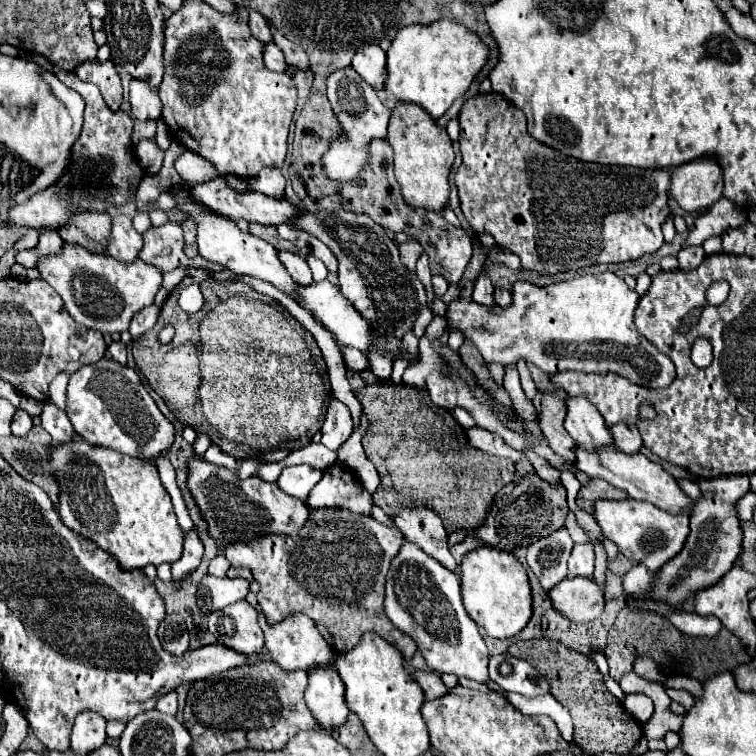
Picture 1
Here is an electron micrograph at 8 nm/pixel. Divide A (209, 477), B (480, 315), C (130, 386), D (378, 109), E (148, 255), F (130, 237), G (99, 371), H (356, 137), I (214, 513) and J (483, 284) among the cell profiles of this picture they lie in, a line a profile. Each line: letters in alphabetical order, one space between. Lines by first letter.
A I
B
C G
D H
E
F
J

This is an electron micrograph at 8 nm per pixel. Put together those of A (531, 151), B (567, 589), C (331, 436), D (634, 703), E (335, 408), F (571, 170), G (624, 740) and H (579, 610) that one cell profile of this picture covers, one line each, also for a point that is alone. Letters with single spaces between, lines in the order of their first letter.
A F
B H
C E
D
G

